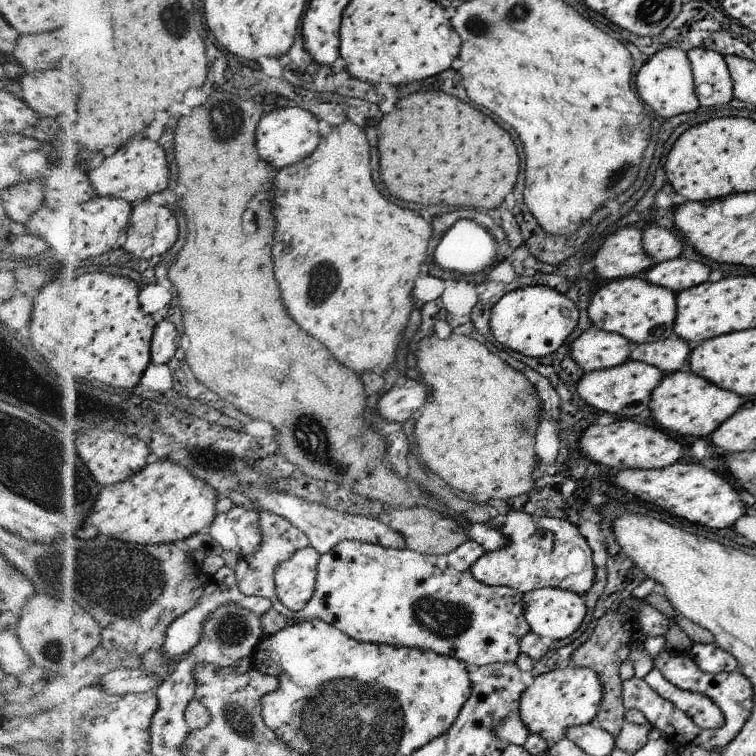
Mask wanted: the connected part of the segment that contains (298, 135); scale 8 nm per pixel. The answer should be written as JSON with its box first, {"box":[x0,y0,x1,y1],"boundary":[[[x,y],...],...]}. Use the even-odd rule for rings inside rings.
{"box":[257,106,321,169],"boundary":[[[302,106],[269,108],[259,124],[257,145],[262,158],[271,162],[278,169],[292,166],[312,156],[312,152],[321,140],[318,134],[318,120],[312,116],[312,111]]]}

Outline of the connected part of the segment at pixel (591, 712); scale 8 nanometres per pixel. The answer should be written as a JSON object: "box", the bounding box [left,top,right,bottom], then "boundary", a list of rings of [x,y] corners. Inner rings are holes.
{"box":[518,665,604,747],"boundary":[[[569,665],[561,670],[552,670],[535,678],[532,686],[524,690],[520,698],[518,713],[531,734],[540,734],[552,747],[566,736],[570,726],[592,723],[599,714],[603,701],[604,686],[594,670]]]}

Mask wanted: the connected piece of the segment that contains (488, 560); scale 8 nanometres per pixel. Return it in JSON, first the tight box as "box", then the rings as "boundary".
{"box":[471,511,596,594],"boundary":[[[512,511],[506,516],[496,516],[487,524],[500,530],[502,536],[508,536],[508,544],[476,560],[471,570],[479,582],[498,588],[510,586],[522,594],[530,592],[530,588],[542,589],[544,586],[558,586],[576,594],[585,594],[592,588],[596,571],[592,550],[574,524],[563,519],[537,518],[526,512]]]}

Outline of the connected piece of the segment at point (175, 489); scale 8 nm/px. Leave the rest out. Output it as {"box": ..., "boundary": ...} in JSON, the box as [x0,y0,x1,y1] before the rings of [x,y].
{"box":[86,459,219,544],"boundary":[[[154,459],[146,469],[118,485],[103,486],[101,498],[94,512],[86,518],[87,527],[99,536],[129,541],[135,544],[182,544],[191,536],[210,531],[218,515],[219,490],[198,478],[186,465],[177,465],[173,460]]]}

